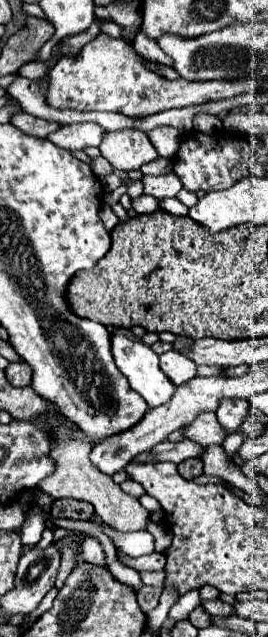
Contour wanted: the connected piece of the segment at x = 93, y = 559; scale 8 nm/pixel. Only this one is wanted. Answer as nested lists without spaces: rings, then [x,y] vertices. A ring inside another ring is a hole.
[[[85,538],[81,542],[81,558],[91,564],[99,562],[99,542],[95,538]]]

